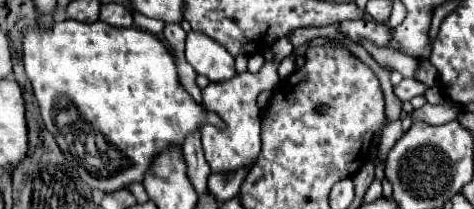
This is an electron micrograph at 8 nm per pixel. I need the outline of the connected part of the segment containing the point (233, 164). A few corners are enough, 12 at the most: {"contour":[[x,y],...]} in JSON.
{"contour":[[275,60],[203,88],[203,108],[225,128],[201,128],[213,172],[249,166],[261,152],[257,96],[279,84]]}

